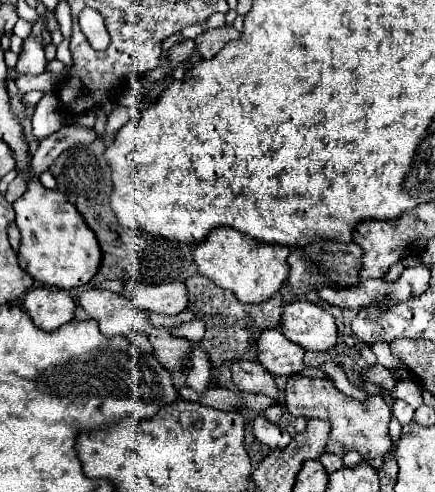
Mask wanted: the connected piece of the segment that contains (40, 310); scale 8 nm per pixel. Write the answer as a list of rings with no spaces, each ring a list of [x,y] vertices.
[[[36,287],[24,295],[22,307],[28,311],[36,327],[44,331],[56,331],[74,319],[76,303],[64,289]]]

